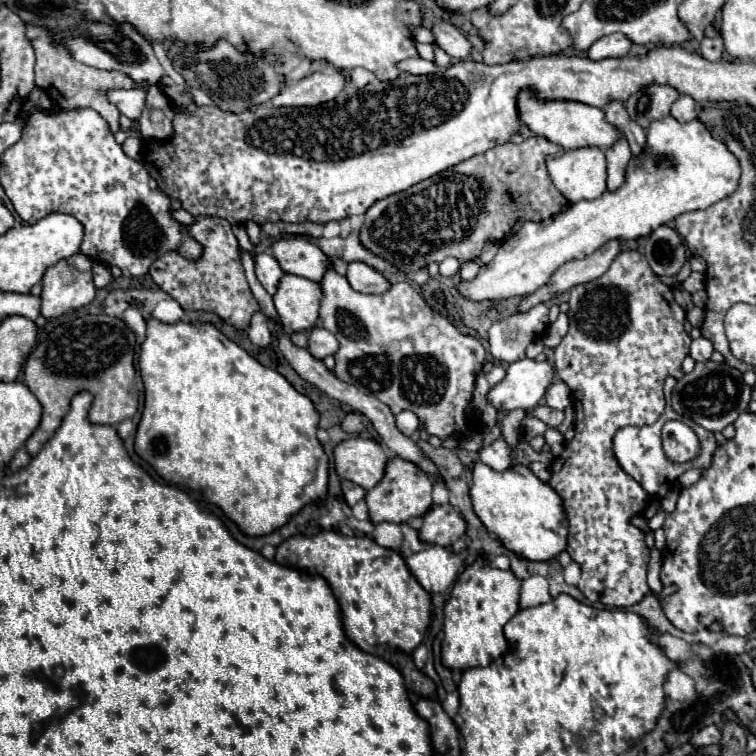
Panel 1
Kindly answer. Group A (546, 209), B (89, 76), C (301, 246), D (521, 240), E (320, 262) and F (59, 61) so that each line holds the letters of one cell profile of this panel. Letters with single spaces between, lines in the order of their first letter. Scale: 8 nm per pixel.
A
B F
C E
D

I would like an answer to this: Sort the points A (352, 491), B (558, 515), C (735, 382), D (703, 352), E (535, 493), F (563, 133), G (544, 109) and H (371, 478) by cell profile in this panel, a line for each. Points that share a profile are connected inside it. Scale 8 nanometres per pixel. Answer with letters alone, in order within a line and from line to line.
A
B E
C
D
F G
H

